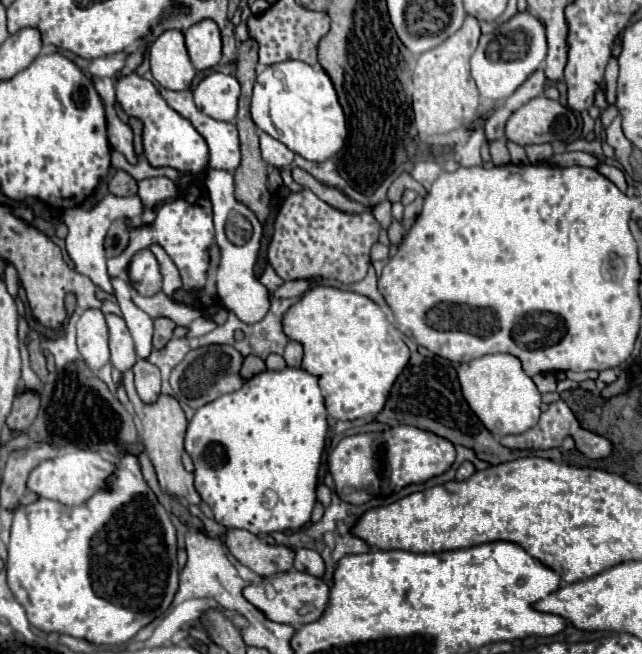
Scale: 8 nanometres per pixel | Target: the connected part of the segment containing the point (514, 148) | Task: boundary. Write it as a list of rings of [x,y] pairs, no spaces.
[[[507,140],[507,148],[509,148],[509,152],[511,152],[511,160],[513,160],[515,164],[529,164],[527,154],[525,154],[525,150],[523,150],[519,144]]]

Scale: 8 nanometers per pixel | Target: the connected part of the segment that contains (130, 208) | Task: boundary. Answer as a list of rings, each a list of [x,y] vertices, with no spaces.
[[[107,194],[101,202],[97,202],[91,210],[83,210],[83,208],[69,208],[63,212],[63,220],[69,228],[69,234],[65,238],[65,244],[67,244],[67,252],[71,256],[71,260],[75,262],[75,270],[79,274],[85,274],[93,280],[93,284],[97,288],[101,288],[105,294],[115,294],[113,286],[111,286],[111,280],[109,280],[109,274],[107,274],[107,266],[105,266],[105,234],[111,226],[111,222],[115,218],[135,218],[135,216],[141,216],[143,212],[143,204],[137,196],[115,196],[115,194]]]

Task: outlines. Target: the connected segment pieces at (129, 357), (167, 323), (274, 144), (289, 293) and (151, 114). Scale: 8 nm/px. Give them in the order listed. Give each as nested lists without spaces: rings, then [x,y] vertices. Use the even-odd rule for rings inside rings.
[[[105,314],[109,326],[109,350],[111,350],[111,364],[121,372],[129,370],[137,362],[133,338],[125,326],[125,320],[117,314]]]
[[[167,318],[155,320],[155,334],[153,334],[155,350],[163,350],[167,346],[167,342],[173,338],[173,330],[175,330],[175,324],[171,320]]]
[[[265,132],[261,134],[261,154],[263,154],[263,160],[275,168],[285,168],[295,158],[295,154],[285,144],[281,144],[279,140],[271,138]]]
[[[291,280],[291,282],[285,282],[275,294],[279,298],[293,298],[293,296],[301,296],[307,288],[309,288],[309,280]]]
[[[137,72],[127,76],[117,76],[115,80],[117,102],[125,110],[127,116],[139,118],[143,122],[143,154],[153,168],[175,168],[179,174],[203,174],[209,168],[209,146],[205,138],[193,128],[193,124],[175,112],[161,92],[153,86],[153,82],[145,80]]]

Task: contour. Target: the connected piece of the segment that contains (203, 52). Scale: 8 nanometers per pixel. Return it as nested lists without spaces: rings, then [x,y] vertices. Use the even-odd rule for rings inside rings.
[[[213,20],[193,24],[185,32],[189,58],[197,70],[209,70],[221,60],[221,34]]]

